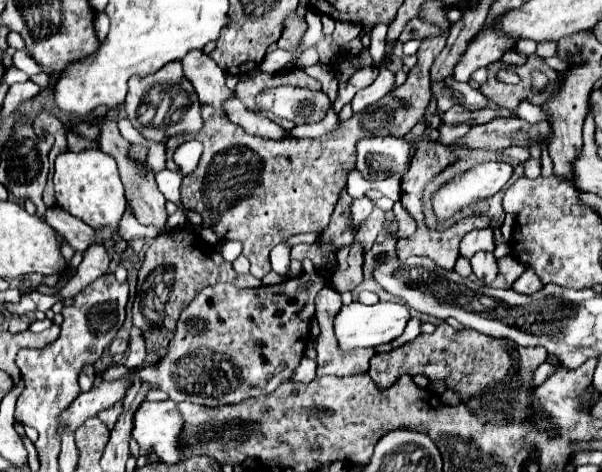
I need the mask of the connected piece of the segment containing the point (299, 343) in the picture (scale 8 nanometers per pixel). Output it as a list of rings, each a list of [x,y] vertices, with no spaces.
[[[304,273],[296,279],[290,279],[286,283],[280,283],[280,285],[272,285],[272,287],[256,287],[256,289],[236,289],[232,283],[218,283],[218,285],[212,285],[212,287],[206,287],[186,309],[184,313],[180,315],[178,319],[178,325],[176,325],[176,333],[174,333],[174,339],[170,343],[170,349],[168,349],[168,357],[160,359],[160,363],[156,363],[156,367],[146,367],[146,369],[132,369],[132,381],[134,377],[140,377],[142,381],[150,383],[152,387],[158,387],[160,391],[168,393],[172,401],[192,401],[192,403],[202,403],[202,405],[230,405],[230,403],[240,403],[248,397],[262,397],[262,395],[268,395],[272,393],[278,385],[282,385],[284,381],[288,381],[288,377],[292,375],[296,363],[300,363],[300,359],[304,357],[304,349],[306,349],[306,343],[310,339],[310,331],[308,331],[308,321],[310,317],[314,315],[314,297],[316,293],[326,285],[326,277],[324,275],[318,275],[318,273]]]

